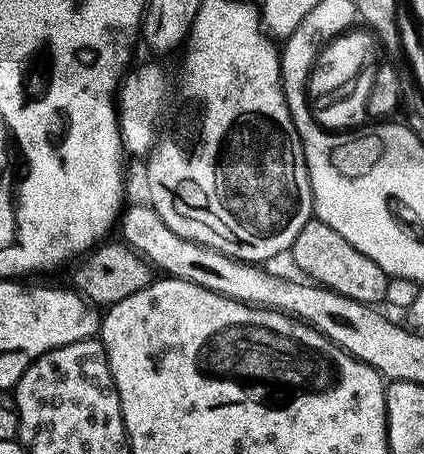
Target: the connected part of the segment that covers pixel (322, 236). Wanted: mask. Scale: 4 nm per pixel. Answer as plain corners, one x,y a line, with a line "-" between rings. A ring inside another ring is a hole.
317,218
304,226
300,238
296,238
292,249
293,256
295,266
315,285
328,288
331,292
339,292
340,295
367,306
378,306
378,303
381,305
386,299
391,277
387,276
384,270
380,270
380,266
376,266
372,258
360,254
356,246
344,242
344,238
336,234
336,230
332,230

